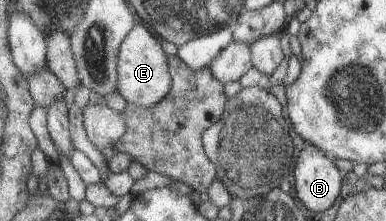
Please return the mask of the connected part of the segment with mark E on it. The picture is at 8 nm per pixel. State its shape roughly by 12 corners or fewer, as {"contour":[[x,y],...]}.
{"contour":[[137,21],[120,49],[120,95],[152,108],[173,87],[162,40]]}

